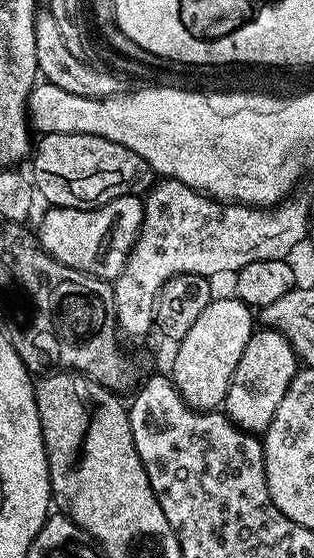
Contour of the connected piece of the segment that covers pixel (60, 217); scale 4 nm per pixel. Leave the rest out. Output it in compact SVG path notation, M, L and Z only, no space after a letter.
M136 194L120 195L110 203L98 203L95 207L55 207L50 206L49 212L41 219L41 224L35 227L35 234L43 248L52 259L59 260L63 265L73 267L91 275L97 275L106 281L116 280L129 256L134 241L143 221L144 202Z

